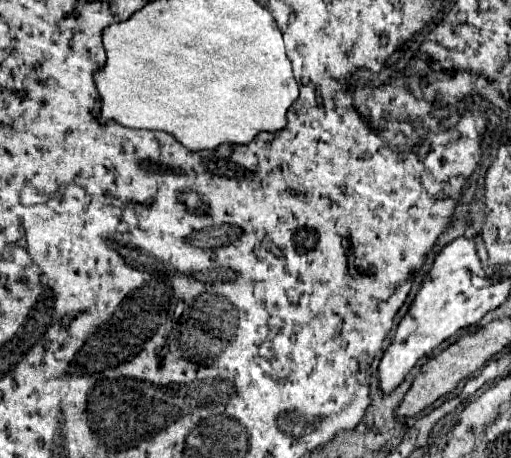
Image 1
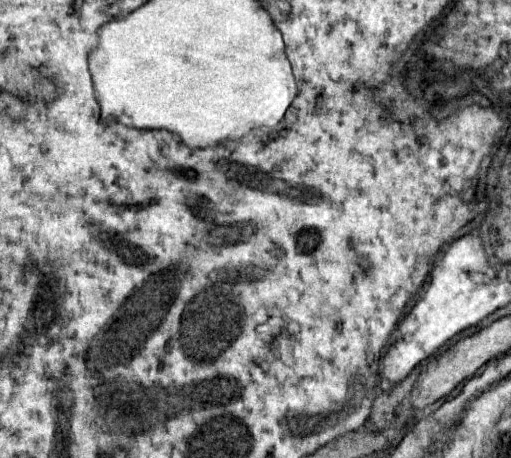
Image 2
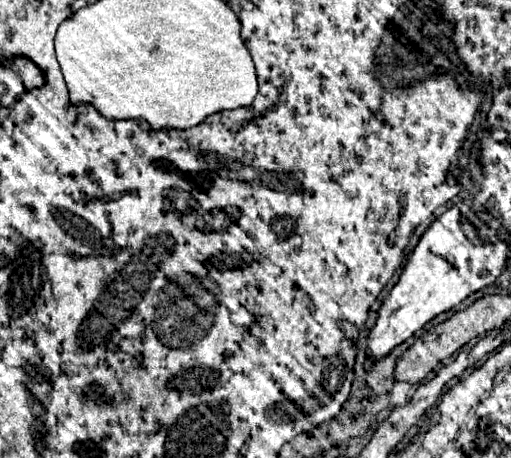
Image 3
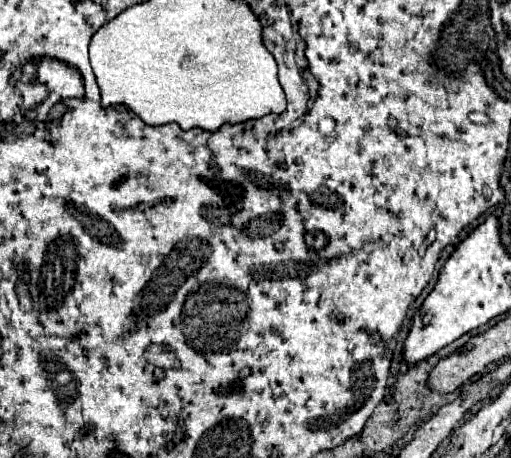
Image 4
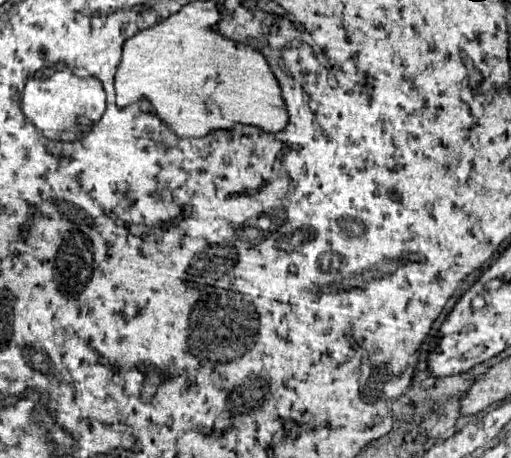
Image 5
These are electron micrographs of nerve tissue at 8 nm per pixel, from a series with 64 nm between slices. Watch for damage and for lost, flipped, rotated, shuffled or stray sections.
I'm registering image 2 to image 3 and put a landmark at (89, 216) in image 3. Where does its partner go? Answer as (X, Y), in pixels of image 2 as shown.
(118, 224)

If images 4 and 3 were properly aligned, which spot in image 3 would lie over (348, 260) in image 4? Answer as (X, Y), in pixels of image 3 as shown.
(320, 246)

